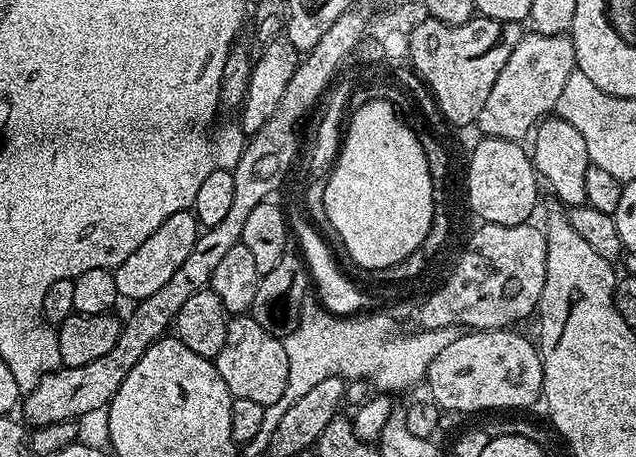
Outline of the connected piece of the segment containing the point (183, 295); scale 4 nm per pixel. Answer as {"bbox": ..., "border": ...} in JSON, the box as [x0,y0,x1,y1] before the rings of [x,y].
{"bbox":[20,178,283,428],"border":[[[234,178],[236,186],[232,197],[232,207],[228,210],[222,221],[216,226],[205,229],[199,235],[196,246],[192,246],[192,254],[180,265],[180,270],[168,278],[165,286],[160,286],[156,294],[148,294],[148,298],[137,301],[133,305],[134,313],[122,325],[120,338],[116,338],[116,346],[104,354],[104,358],[96,358],[96,362],[88,362],[88,366],[65,366],[57,372],[50,372],[31,392],[25,393],[20,404],[20,412],[26,415],[25,423],[34,428],[43,428],[56,422],[77,421],[77,416],[86,416],[89,412],[101,413],[109,405],[111,398],[120,390],[128,370],[136,366],[136,362],[156,341],[167,335],[168,329],[173,325],[180,306],[192,298],[202,288],[207,287],[216,266],[224,259],[224,254],[232,250],[232,246],[240,243],[244,234],[244,222],[248,214],[252,214],[255,206],[260,206],[263,200],[271,199],[276,190],[283,187],[279,178]]]}

